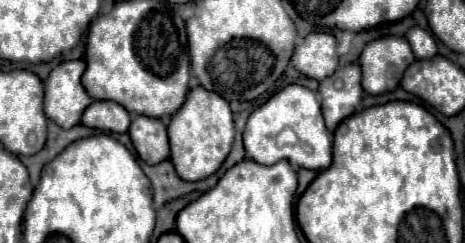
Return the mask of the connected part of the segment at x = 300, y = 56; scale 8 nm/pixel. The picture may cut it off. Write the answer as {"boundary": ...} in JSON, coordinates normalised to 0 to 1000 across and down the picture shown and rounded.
{"boundary":[[[667,136],[628,226],[628,276],[667,325],[692,333],[727,276],[723,160],[710,136]]]}

